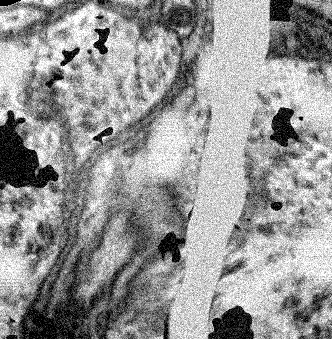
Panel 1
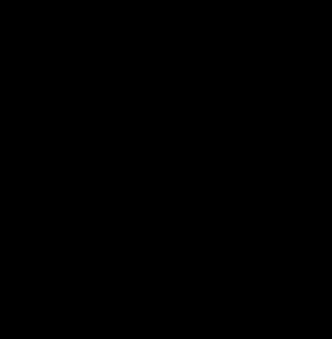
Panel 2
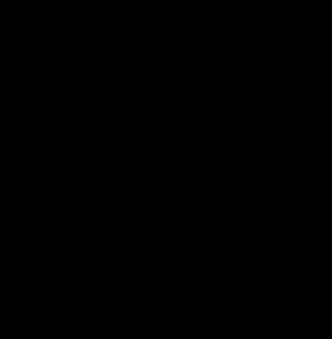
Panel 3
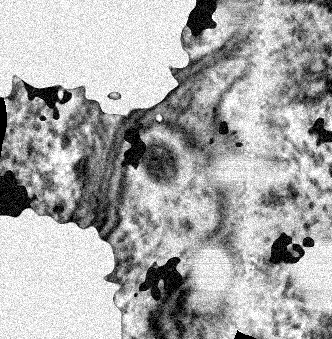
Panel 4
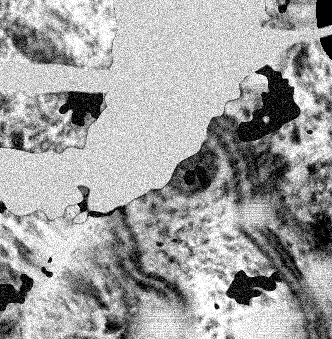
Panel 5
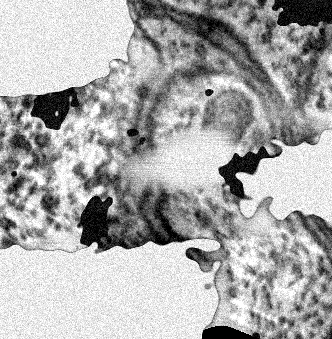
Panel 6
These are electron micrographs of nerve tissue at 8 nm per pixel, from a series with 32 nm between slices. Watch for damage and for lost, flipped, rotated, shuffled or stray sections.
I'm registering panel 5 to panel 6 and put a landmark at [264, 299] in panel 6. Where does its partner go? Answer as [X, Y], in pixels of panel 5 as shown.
[226, 323]

